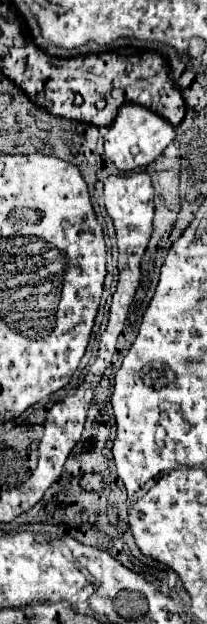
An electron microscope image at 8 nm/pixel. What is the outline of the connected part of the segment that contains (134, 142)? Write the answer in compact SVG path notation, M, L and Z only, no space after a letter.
M125 103L125 105L119 107L115 121L111 123L109 131L105 133L105 155L121 171L129 171L129 169L137 169L137 167L153 163L173 139L175 139L173 125L169 125L157 113L149 111L143 105Z

